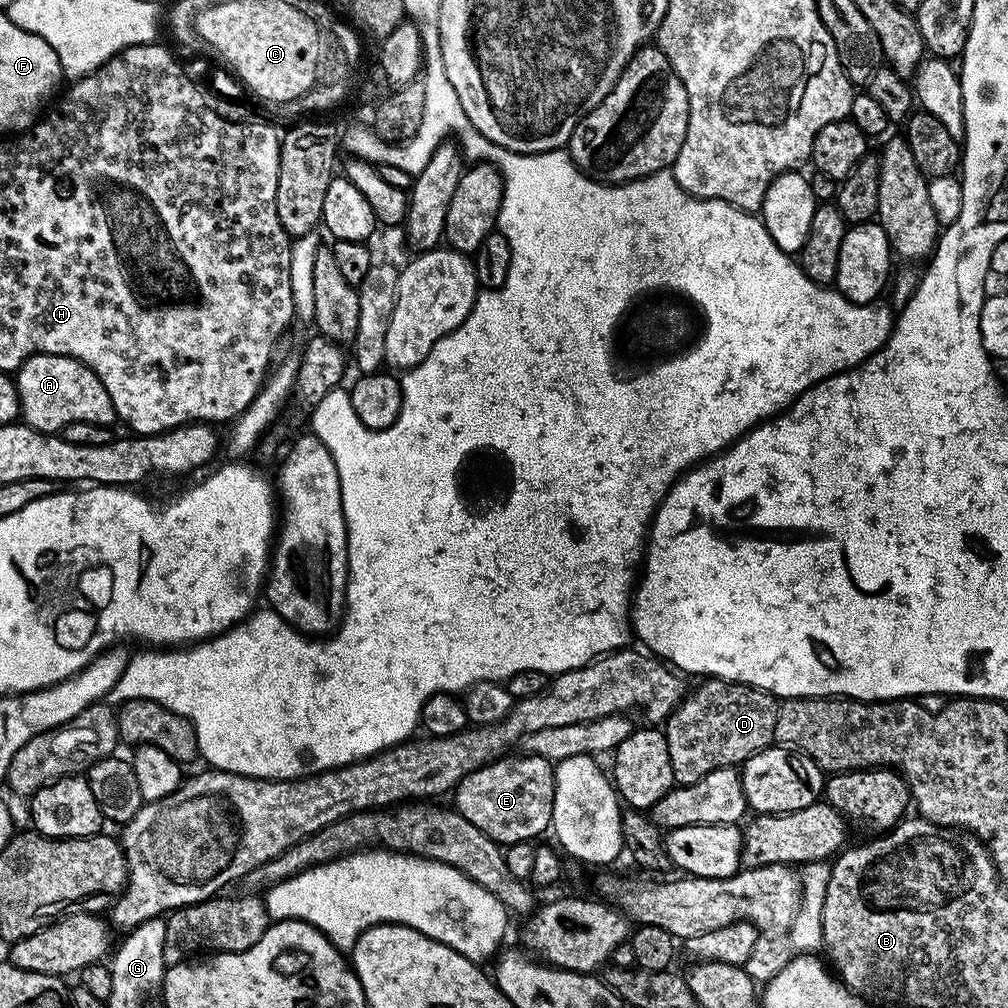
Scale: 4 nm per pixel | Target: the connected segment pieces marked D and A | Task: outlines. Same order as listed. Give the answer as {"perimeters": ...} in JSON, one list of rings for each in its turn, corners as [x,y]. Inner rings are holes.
{"perimeters":[[[[705,679],[696,689],[689,691],[673,710],[663,725],[662,731],[670,750],[672,778],[677,785],[693,784],[702,779],[710,770],[736,768],[743,765],[754,754],[764,748],[773,747],[774,726],[778,726],[778,710],[781,701],[771,692],[749,684],[738,684],[730,680]]],[[[39,352],[16,369],[14,379],[20,395],[20,416],[29,428],[60,434],[70,422],[94,422],[105,426],[117,423],[114,402],[110,394],[106,394],[106,386],[102,386],[94,370],[74,358]]]]}

